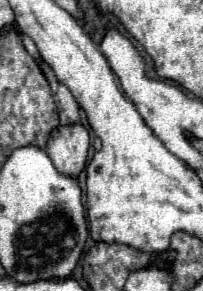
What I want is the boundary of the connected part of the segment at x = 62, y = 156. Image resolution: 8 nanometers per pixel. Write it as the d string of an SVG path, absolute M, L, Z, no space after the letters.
M70 124L60 126L50 134L46 154L50 156L60 174L76 178L86 164L88 146L90 146L88 130L82 124Z

